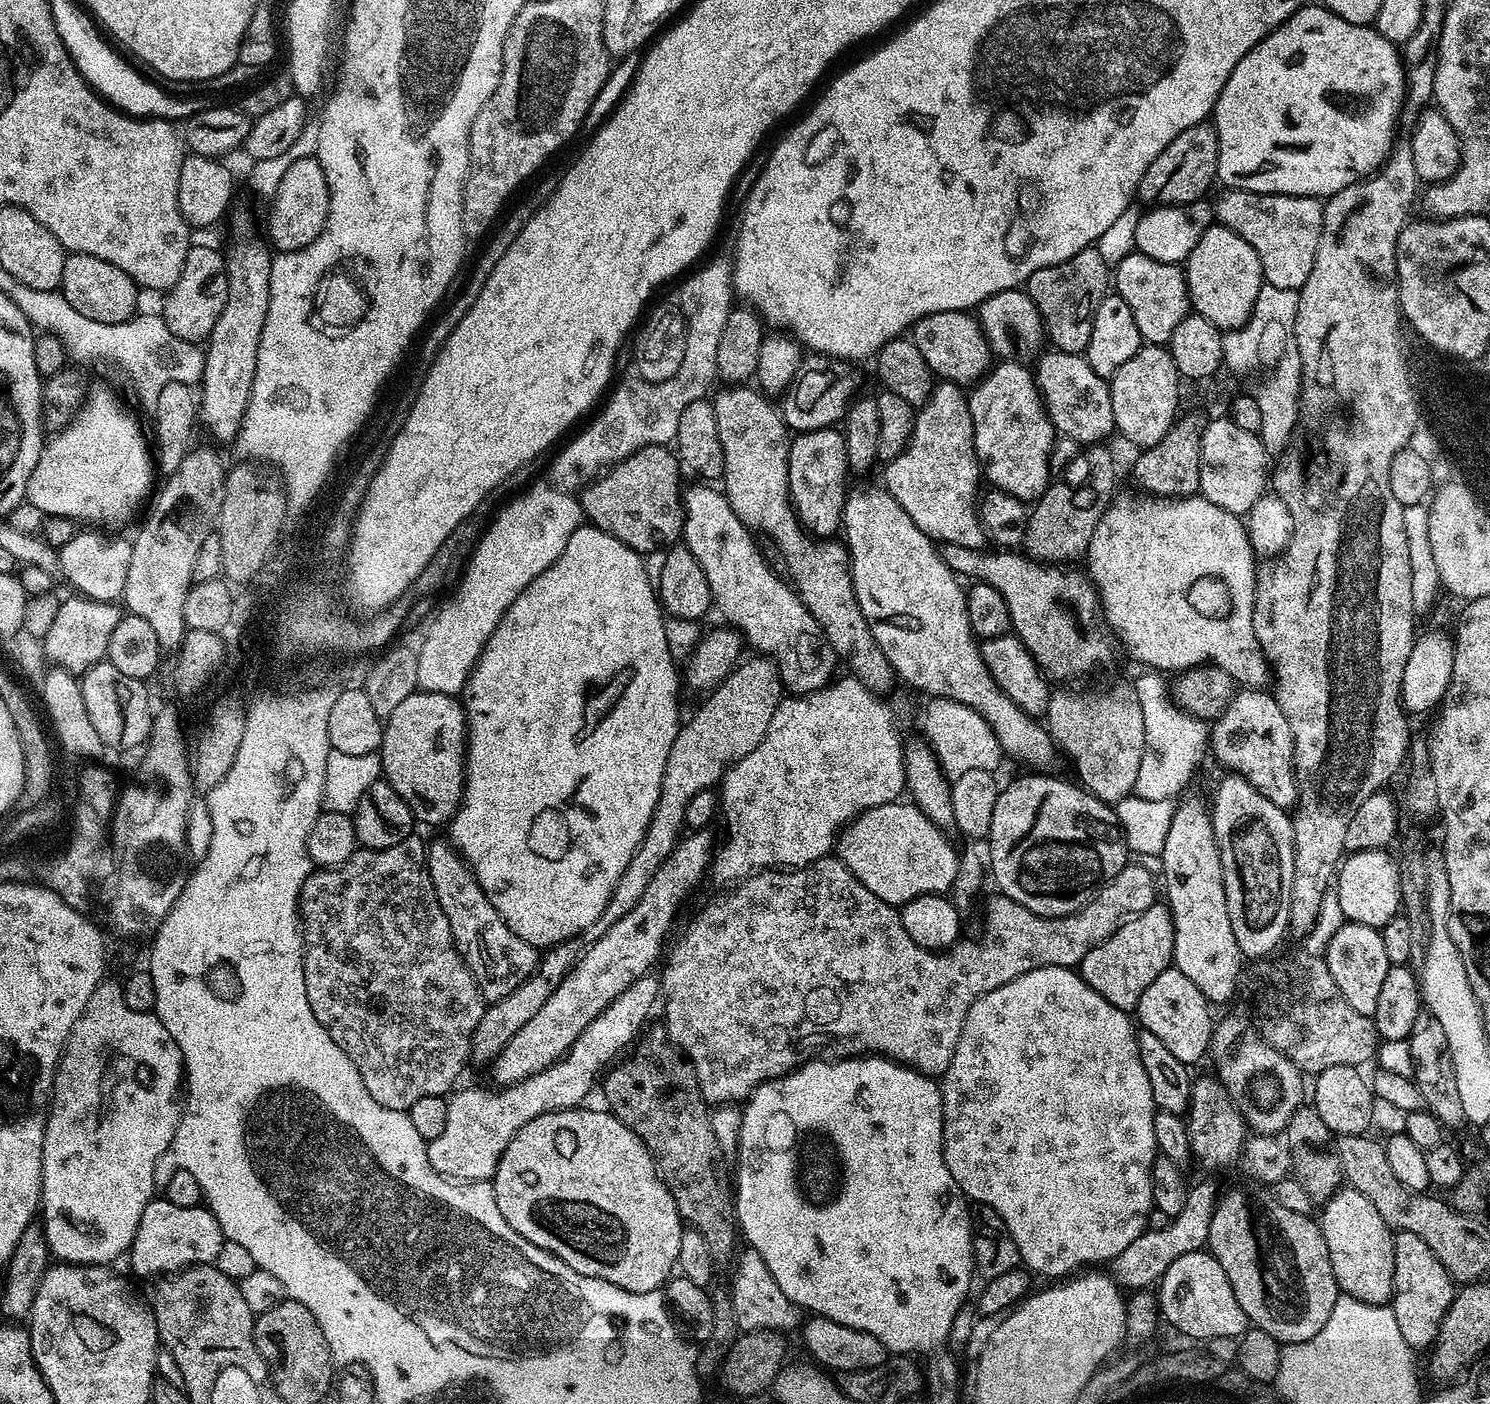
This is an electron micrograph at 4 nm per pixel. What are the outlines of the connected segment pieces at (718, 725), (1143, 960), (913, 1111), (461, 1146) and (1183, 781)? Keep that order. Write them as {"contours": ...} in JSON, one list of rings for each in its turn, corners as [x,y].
{"contours":[[[[764,654],[753,657],[741,661],[723,682],[704,698],[706,700],[689,720],[687,717],[681,725],[666,760],[659,800],[655,804],[654,814],[651,815],[643,842],[635,852],[634,858],[630,860],[629,866],[623,871],[622,878],[615,884],[614,893],[606,909],[581,936],[564,940],[547,949],[537,961],[535,971],[511,991],[506,999],[489,1003],[485,1007],[484,1017],[480,1019],[472,1035],[470,1060],[473,1065],[487,1065],[495,1060],[496,1055],[506,1046],[506,1042],[510,1042],[510,1038],[518,1034],[518,1030],[522,1030],[524,1023],[534,1018],[534,1014],[538,1014],[542,1006],[546,1006],[546,998],[550,998],[550,994],[564,981],[565,974],[575,967],[583,955],[585,945],[602,938],[606,931],[610,930],[610,926],[614,926],[619,918],[624,918],[638,904],[650,884],[650,879],[681,839],[690,798],[696,793],[715,787],[729,768],[746,754],[750,754],[765,737],[774,710],[783,700],[784,687],[775,660]]],[[[1157,902],[1150,906],[1150,910],[1142,910],[1130,922],[1126,922],[1106,942],[1094,946],[1086,958],[1078,965],[1078,971],[1091,988],[1110,1006],[1118,1006],[1118,1010],[1129,1014],[1135,1013],[1138,998],[1142,998],[1146,986],[1162,974],[1172,964],[1172,951],[1174,950],[1174,922],[1172,911],[1167,903]]],[[[861,1054],[847,1058],[813,1058],[807,1064],[801,1064],[795,1072],[788,1072],[785,1076],[775,1076],[773,1080],[768,1080],[760,1084],[751,1096],[748,1097],[742,1108],[740,1118],[740,1145],[734,1154],[736,1168],[734,1164],[734,1199],[736,1202],[736,1222],[738,1232],[741,1237],[748,1239],[747,1247],[762,1256],[766,1262],[766,1267],[773,1274],[778,1282],[779,1289],[790,1302],[796,1304],[796,1307],[808,1314],[825,1316],[842,1326],[850,1326],[854,1330],[862,1330],[866,1334],[874,1334],[878,1342],[887,1348],[892,1354],[914,1354],[917,1348],[929,1348],[933,1342],[940,1340],[943,1332],[950,1334],[951,1322],[954,1316],[958,1314],[961,1304],[969,1299],[968,1287],[972,1284],[974,1277],[974,1261],[972,1258],[972,1241],[974,1233],[972,1230],[972,1217],[970,1215],[970,1204],[963,1192],[960,1191],[958,1182],[954,1182],[950,1170],[946,1170],[944,1165],[944,1107],[942,1106],[942,1094],[940,1093],[940,1084],[931,1076],[924,1075],[923,1072],[917,1072],[914,1068],[909,1068],[906,1064],[901,1064],[899,1060],[894,1060],[879,1054]]],[[[649,974],[638,978],[621,996],[614,998],[610,1007],[594,1018],[594,1022],[590,1022],[582,1034],[578,1034],[572,1049],[546,1070],[493,1089],[461,1087],[453,1091],[447,1097],[446,1126],[442,1134],[426,1144],[430,1166],[434,1166],[439,1176],[447,1176],[449,1180],[457,1182],[491,1181],[506,1146],[510,1146],[510,1138],[514,1138],[514,1134],[518,1134],[526,1122],[532,1122],[547,1112],[581,1107],[587,1101],[584,1099],[591,1094],[595,1084],[597,1087],[602,1070],[607,1069],[621,1055],[619,1052],[624,1047],[627,1049],[634,1038],[641,1035],[642,1029],[649,1023],[647,1020],[652,1007],[655,1004],[657,1007],[661,992],[662,980],[659,975]]],[[[1156,672],[1142,674],[1144,675],[1134,680],[1133,688],[1139,696],[1139,704],[1143,707],[1143,730],[1146,734],[1146,740],[1141,765],[1138,768],[1138,781],[1135,782],[1133,793],[1143,800],[1172,800],[1177,797],[1176,794],[1183,793],[1182,788],[1189,782],[1203,752],[1207,751],[1210,730],[1205,721],[1185,712],[1175,701],[1170,699],[1170,686],[1168,682],[1164,682],[1163,675]]]]}

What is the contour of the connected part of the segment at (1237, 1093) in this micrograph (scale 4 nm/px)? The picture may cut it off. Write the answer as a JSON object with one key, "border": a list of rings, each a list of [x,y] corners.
{"border":[[[1228,1016],[1215,1025],[1210,1056],[1216,1059],[1215,1075],[1236,1101],[1249,1129],[1256,1134],[1283,1133],[1294,1110],[1306,1100],[1305,1077],[1293,1060],[1267,1039],[1248,1036],[1248,1020],[1244,1016]]]}

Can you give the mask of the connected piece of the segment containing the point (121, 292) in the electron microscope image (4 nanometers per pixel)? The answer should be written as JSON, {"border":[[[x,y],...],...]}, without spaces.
{"border":[[[74,252],[65,255],[59,291],[64,293],[66,302],[70,302],[70,306],[74,306],[78,314],[94,318],[94,322],[126,322],[138,312],[136,308],[138,289],[134,281],[126,274],[122,274],[118,266],[110,266],[110,262],[94,258],[94,254]]]}

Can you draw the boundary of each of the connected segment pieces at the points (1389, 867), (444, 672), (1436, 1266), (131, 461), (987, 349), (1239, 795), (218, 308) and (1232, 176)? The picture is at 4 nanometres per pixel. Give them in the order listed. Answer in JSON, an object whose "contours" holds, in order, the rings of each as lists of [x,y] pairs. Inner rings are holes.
{"contours":[[[[1375,848],[1343,857],[1334,877],[1334,890],[1342,905],[1345,921],[1381,929],[1386,922],[1390,922],[1390,918],[1394,918],[1401,911],[1401,865],[1390,853],[1391,851]]],[[[548,482],[526,489],[491,517],[455,589],[456,601],[429,622],[428,633],[416,652],[419,687],[423,691],[456,696],[463,689],[490,634],[494,634],[514,598],[560,557],[570,534],[585,520],[579,499]]],[[[1397,1231],[1394,1236],[1394,1286],[1390,1307],[1394,1318],[1398,1318],[1398,1330],[1402,1330],[1402,1338],[1406,1338],[1408,1347],[1413,1350],[1431,1349],[1436,1343],[1436,1335],[1442,1326],[1442,1318],[1446,1318],[1446,1310],[1450,1310],[1450,1302],[1456,1297],[1458,1291],[1451,1274],[1438,1262],[1434,1250],[1418,1238],[1418,1234]]],[[[93,387],[67,427],[52,437],[44,445],[34,474],[30,474],[26,493],[27,503],[38,506],[45,516],[65,516],[77,522],[89,520],[116,528],[139,510],[144,499],[149,499],[153,453],[148,453],[148,440],[139,422],[110,389]]],[[[968,310],[930,314],[912,325],[910,338],[918,346],[922,358],[926,358],[933,374],[944,382],[961,386],[975,385],[994,363],[994,353],[984,336],[980,321]]],[[[1228,774],[1225,777],[1225,780],[1216,788],[1216,797],[1211,797],[1210,811],[1212,813],[1214,834],[1216,835],[1216,845],[1222,858],[1222,878],[1226,886],[1226,910],[1230,910],[1230,927],[1234,929],[1234,942],[1238,942],[1241,957],[1260,956],[1259,958],[1264,958],[1277,951],[1275,948],[1279,946],[1284,932],[1286,934],[1289,931],[1290,890],[1292,889],[1292,879],[1294,878],[1294,846],[1292,845],[1294,842],[1294,830],[1292,829],[1292,816],[1285,809],[1274,806],[1274,802],[1270,802],[1270,798],[1266,798],[1254,786],[1250,786],[1250,782],[1245,776]]],[[[197,243],[189,248],[186,254],[186,266],[182,266],[182,274],[178,274],[178,282],[169,288],[163,297],[162,315],[166,326],[178,334],[178,338],[193,342],[207,341],[214,330],[214,322],[218,322],[218,314],[222,314],[222,306],[226,306],[228,297],[228,271],[224,265],[225,253],[216,248],[207,248]]],[[[1319,3],[1311,4],[1297,10],[1290,19],[1283,20],[1269,36],[1262,38],[1251,48],[1242,58],[1242,62],[1234,66],[1230,78],[1226,78],[1226,86],[1222,86],[1214,109],[1214,127],[1220,143],[1216,174],[1222,180],[1224,176],[1229,189],[1247,186],[1253,192],[1327,198],[1338,194],[1338,190],[1342,190],[1347,184],[1356,184],[1359,180],[1368,179],[1392,152],[1392,145],[1398,136],[1396,119],[1400,116],[1400,107],[1405,107],[1406,104],[1406,65],[1402,59],[1401,49],[1386,38],[1382,38],[1382,34],[1378,34],[1375,27],[1351,24],[1338,18],[1338,14],[1334,14]]]]}

